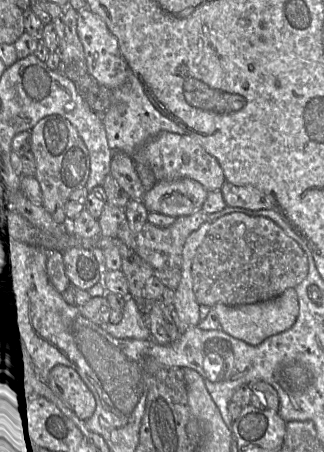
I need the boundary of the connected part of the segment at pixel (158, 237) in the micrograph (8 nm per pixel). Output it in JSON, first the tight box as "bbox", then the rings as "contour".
{"bbox":[117,210,208,290],"contour":[[[200,210],[190,215],[180,216],[168,227],[157,227],[147,221],[141,228],[135,228],[135,224],[125,220],[119,227],[117,238],[149,263],[153,268],[154,276],[167,288],[175,290],[182,278],[184,244],[189,235],[208,220],[208,215]]]}

